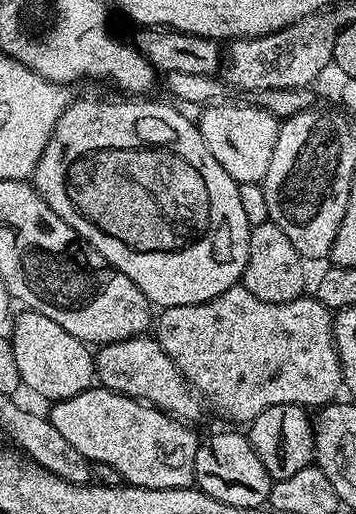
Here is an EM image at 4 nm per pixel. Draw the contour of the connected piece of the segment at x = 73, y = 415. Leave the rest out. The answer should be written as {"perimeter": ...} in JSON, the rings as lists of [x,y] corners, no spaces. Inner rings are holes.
{"perimeter":[[[91,387],[80,395],[72,395],[72,399],[55,401],[49,406],[48,416],[52,427],[80,451],[87,461],[108,463],[108,467],[116,467],[120,471],[123,482],[139,485],[145,489],[188,489],[194,485],[194,460],[200,444],[200,437],[193,433],[189,424],[176,417],[170,417],[154,405],[137,401],[134,397],[125,397],[111,389]]]}

